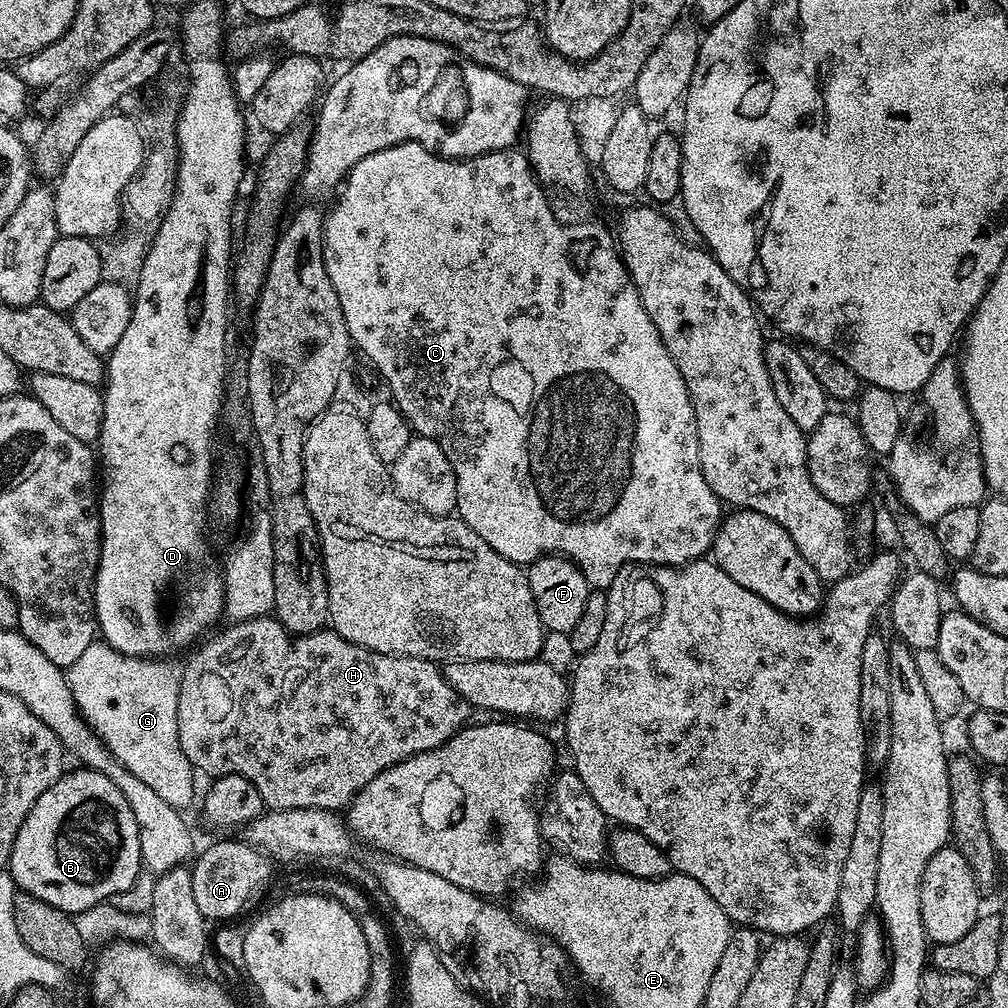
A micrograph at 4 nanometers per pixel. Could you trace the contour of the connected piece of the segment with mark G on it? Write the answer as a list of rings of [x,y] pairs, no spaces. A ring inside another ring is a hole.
[[[93,642],[86,646],[82,658],[74,662],[74,666],[66,669],[68,685],[76,703],[89,728],[96,737],[110,750],[112,757],[119,764],[140,778],[163,798],[170,806],[183,809],[184,804],[192,800],[192,763],[182,754],[182,746],[178,742],[178,690],[180,689],[180,672],[174,665],[168,664],[164,658],[145,658],[142,656],[127,656],[115,652],[110,645],[103,642]]]

